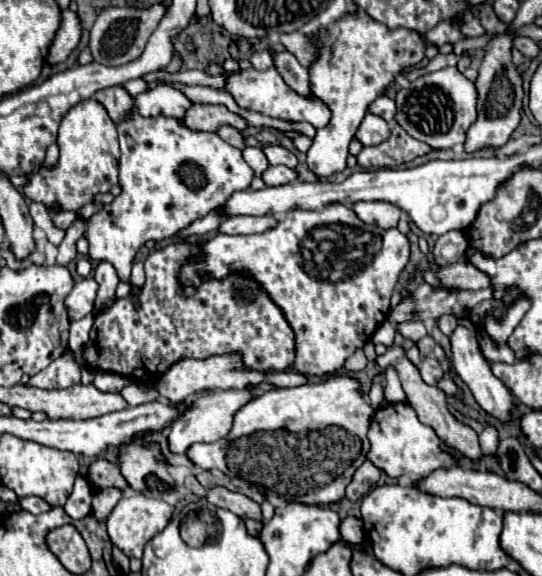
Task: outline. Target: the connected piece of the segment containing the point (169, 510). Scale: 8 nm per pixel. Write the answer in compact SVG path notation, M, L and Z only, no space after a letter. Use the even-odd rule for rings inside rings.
M133 492L131 496L121 498L117 502L117 506L113 508L113 512L109 514L109 518L107 518L107 534L109 534L111 542L123 554L127 554L129 558L141 558L145 544L169 524L171 516L173 516L173 506L167 504L161 496Z

